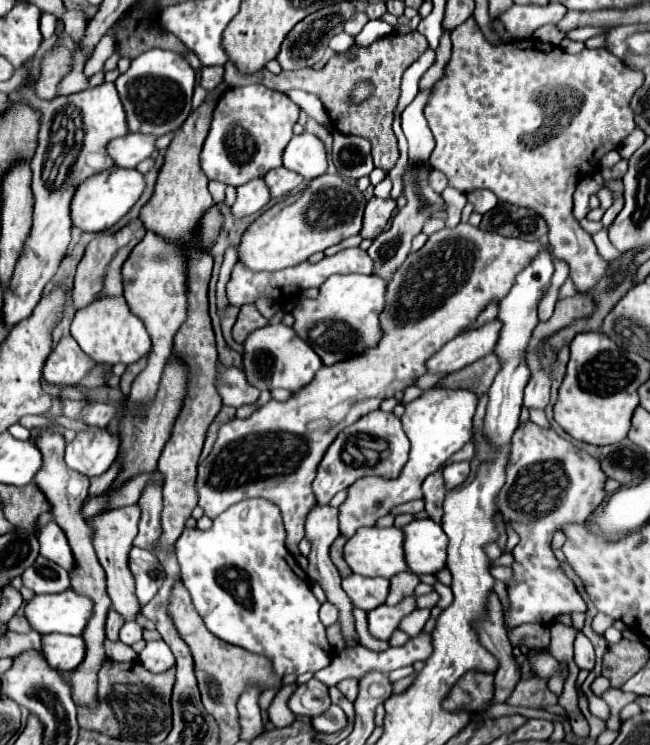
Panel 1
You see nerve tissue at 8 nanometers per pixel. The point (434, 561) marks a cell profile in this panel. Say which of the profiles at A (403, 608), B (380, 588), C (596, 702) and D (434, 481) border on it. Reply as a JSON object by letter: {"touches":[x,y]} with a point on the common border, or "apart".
{"A":"apart","B":"apart","C":"apart","D":{"touches":[434,521]}}

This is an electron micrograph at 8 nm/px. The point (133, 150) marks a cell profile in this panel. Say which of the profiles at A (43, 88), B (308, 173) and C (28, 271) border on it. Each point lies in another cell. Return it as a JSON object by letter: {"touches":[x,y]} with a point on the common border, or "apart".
{"A":"apart","B":"apart","C":{"touches":[106,147]}}

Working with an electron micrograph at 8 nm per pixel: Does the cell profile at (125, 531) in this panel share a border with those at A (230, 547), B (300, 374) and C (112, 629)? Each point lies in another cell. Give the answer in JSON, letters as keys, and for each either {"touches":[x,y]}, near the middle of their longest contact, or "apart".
{"A":"apart","B":"apart","C":{"touches":[118,613]}}

